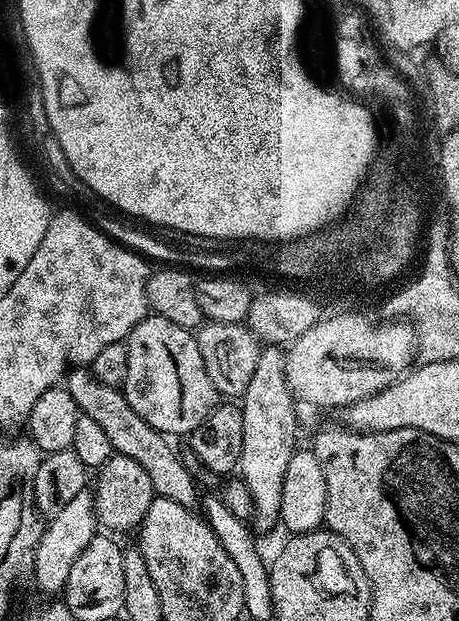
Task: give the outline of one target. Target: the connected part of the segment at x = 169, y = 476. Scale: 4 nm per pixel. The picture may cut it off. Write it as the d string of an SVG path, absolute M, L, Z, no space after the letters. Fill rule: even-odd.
M88 368L69 369L66 375L66 388L70 396L74 396L74 404L81 414L90 416L90 420L96 421L106 432L113 451L138 460L138 464L146 468L150 484L156 489L159 497L174 500L174 504L182 504L189 508L195 507L201 501L202 494L198 489L198 483L193 471L186 468L181 451L176 451L168 443L171 441L165 435L150 428L150 424L146 424L146 420L142 420L142 416L138 416L138 412L130 408L123 389L102 384L102 380L95 378Z

